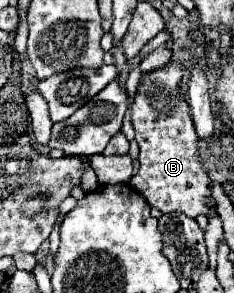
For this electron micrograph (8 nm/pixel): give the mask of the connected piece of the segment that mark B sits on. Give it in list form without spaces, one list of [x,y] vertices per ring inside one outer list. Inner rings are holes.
[[[170,61],[160,69],[144,73],[140,79],[132,101],[132,125],[136,143],[140,145],[140,171],[130,179],[130,185],[144,195],[150,207],[162,213],[178,211],[196,219],[198,215],[210,217],[216,209],[216,199],[212,197],[212,179],[198,151],[198,135],[192,125],[190,105],[180,91],[184,73],[186,63]]]

